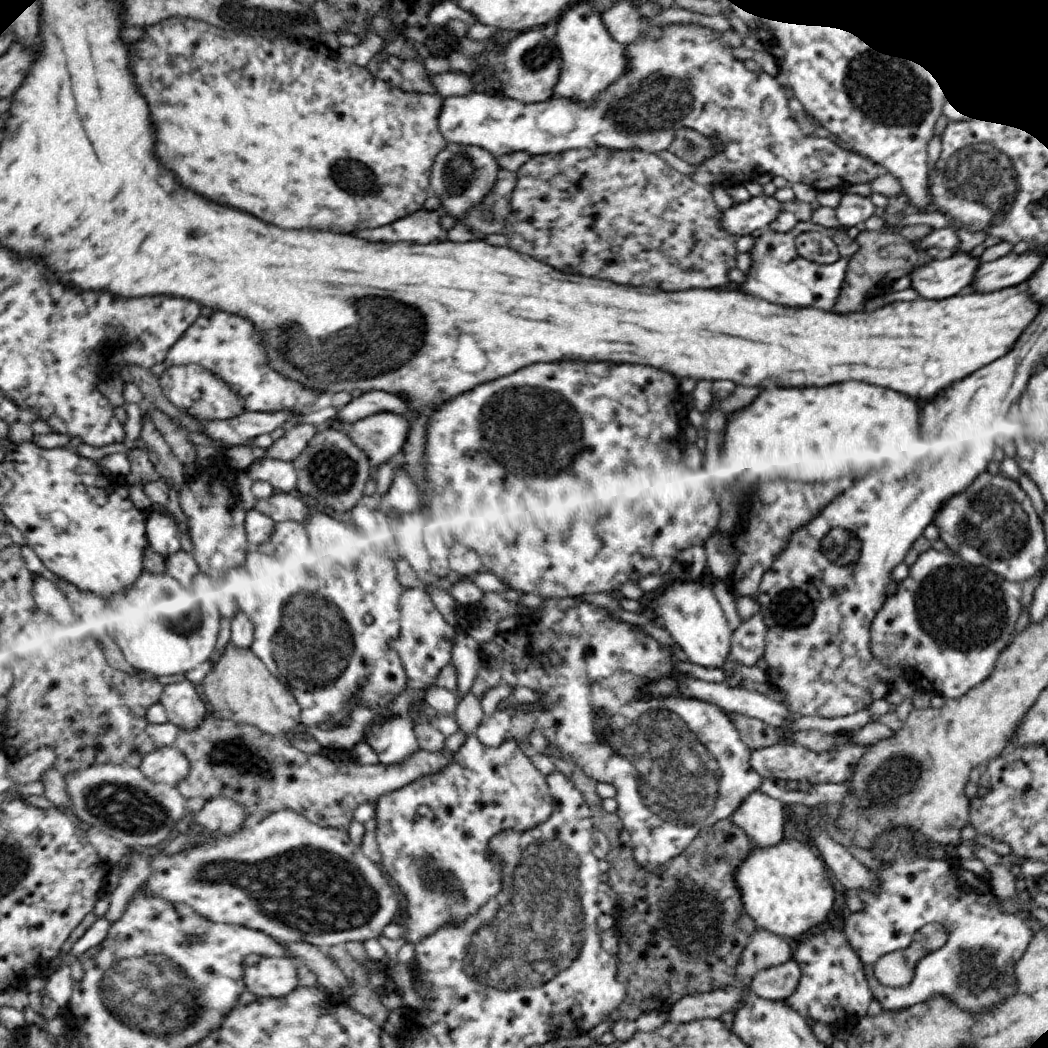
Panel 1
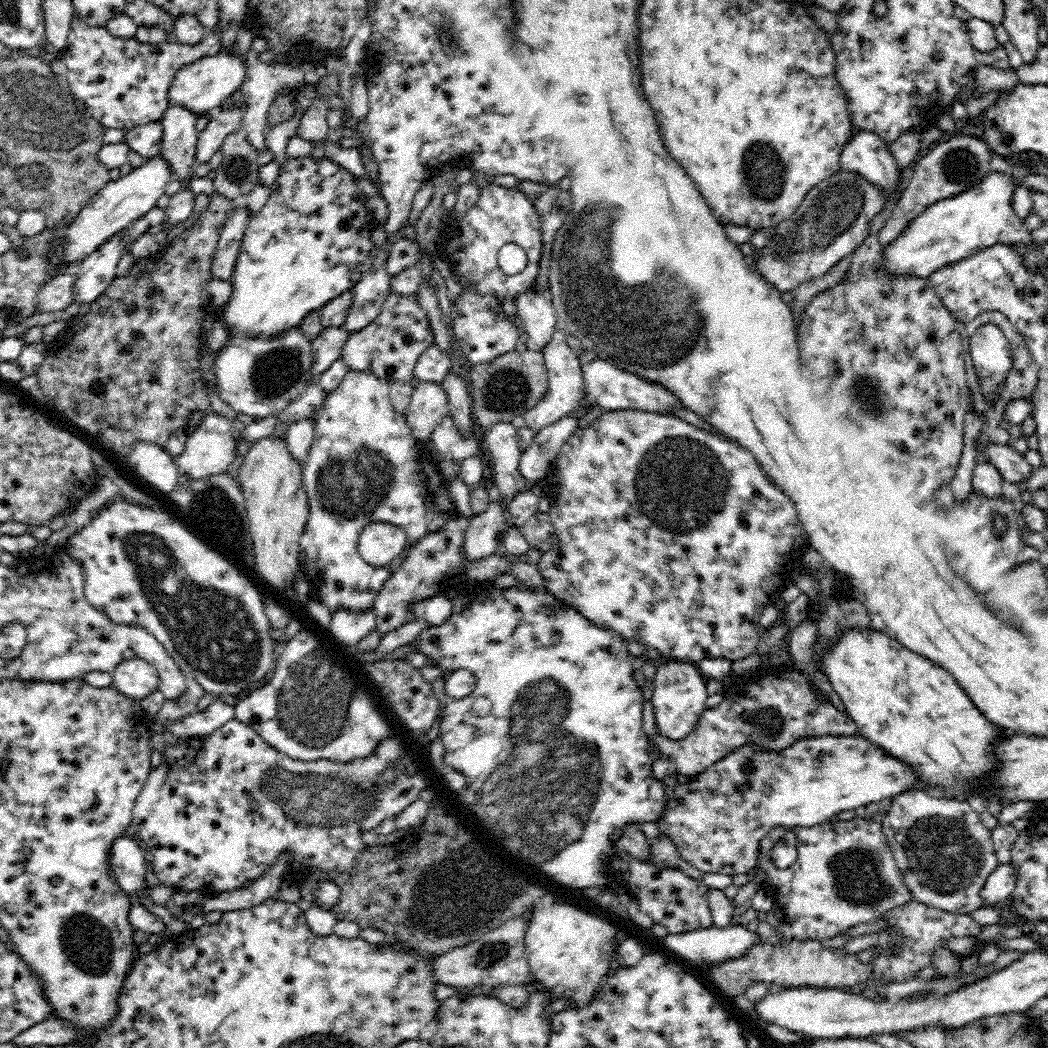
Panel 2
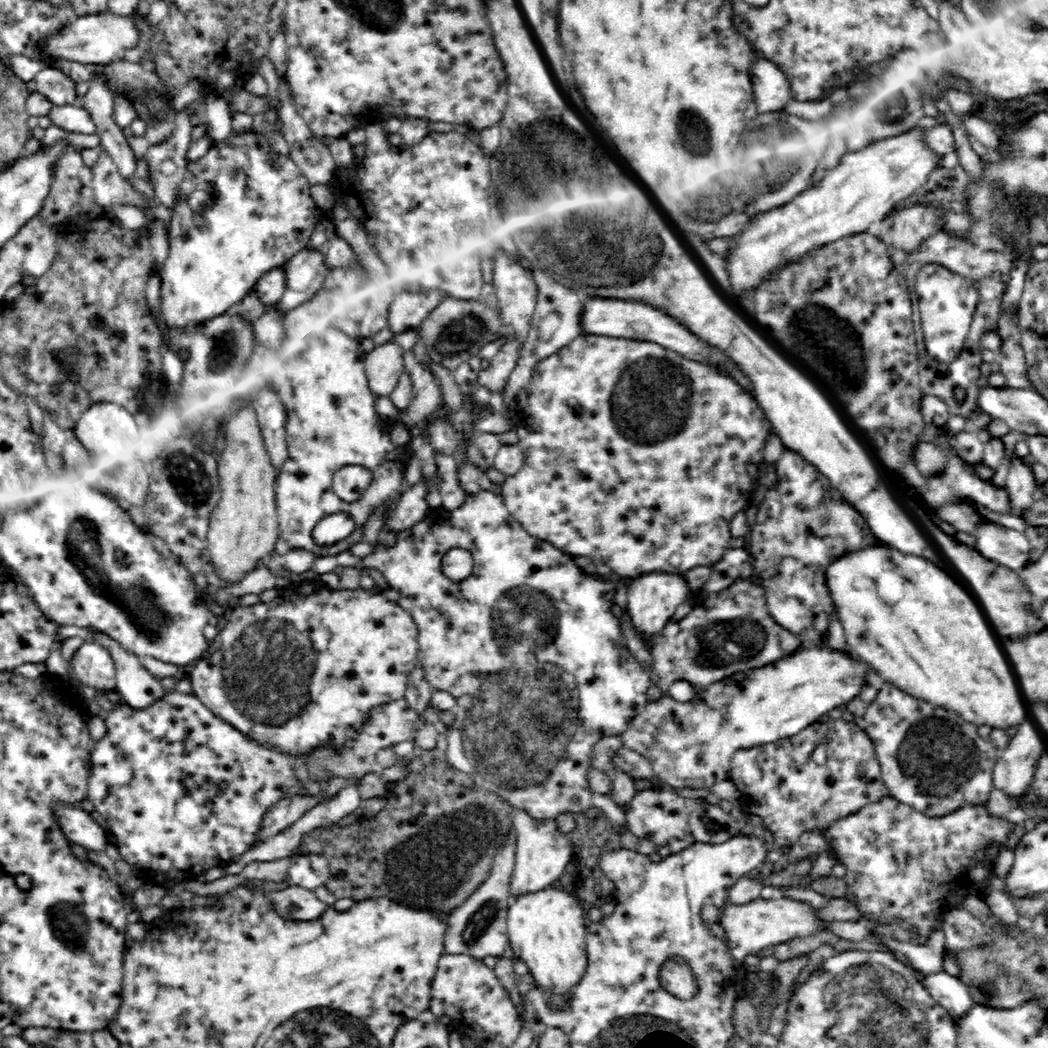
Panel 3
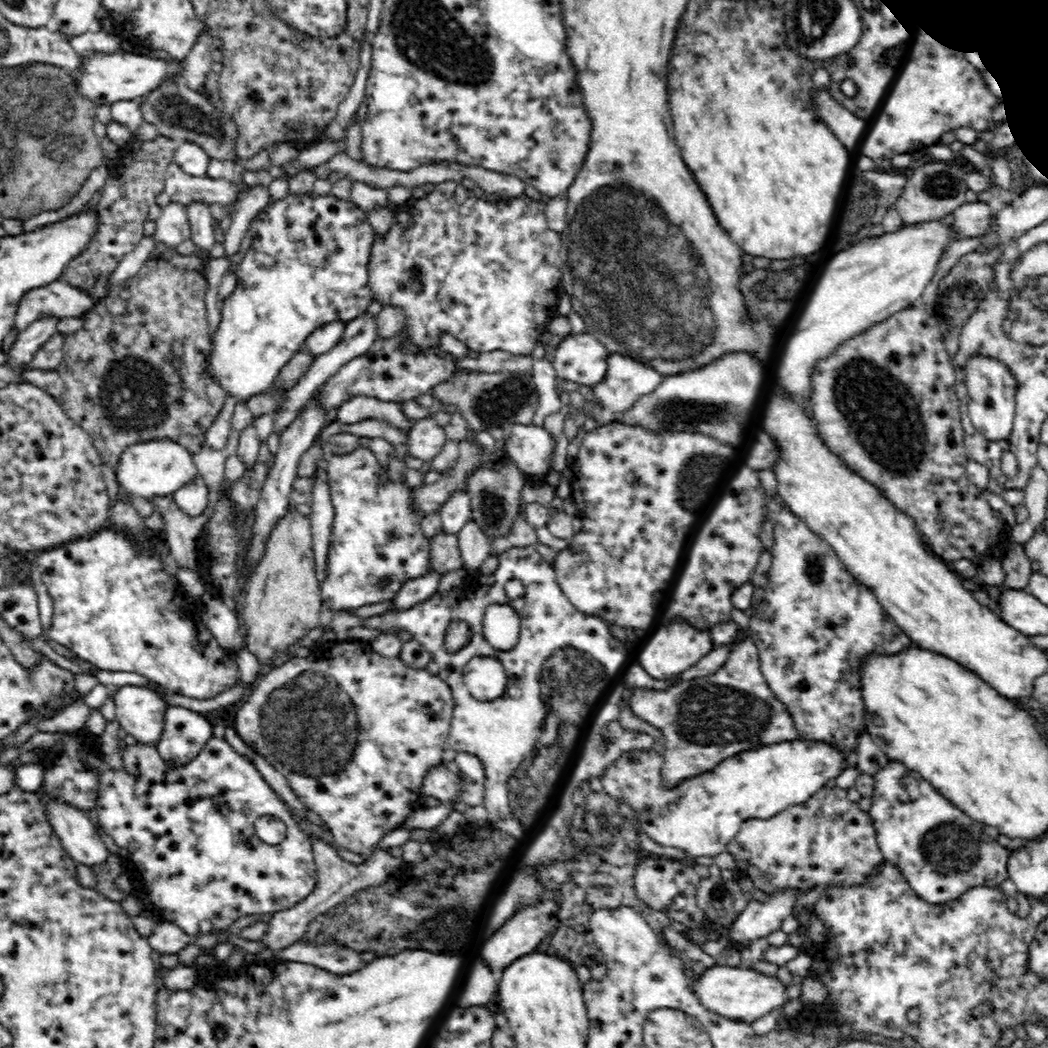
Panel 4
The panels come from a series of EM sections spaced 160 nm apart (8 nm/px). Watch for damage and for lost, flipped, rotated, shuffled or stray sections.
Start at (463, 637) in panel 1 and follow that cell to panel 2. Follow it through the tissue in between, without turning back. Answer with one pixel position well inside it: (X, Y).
(391, 641)

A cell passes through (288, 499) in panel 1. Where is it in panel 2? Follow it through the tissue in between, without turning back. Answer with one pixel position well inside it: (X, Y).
(459, 397)

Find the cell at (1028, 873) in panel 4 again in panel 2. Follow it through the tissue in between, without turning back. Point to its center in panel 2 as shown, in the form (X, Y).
(1000, 887)

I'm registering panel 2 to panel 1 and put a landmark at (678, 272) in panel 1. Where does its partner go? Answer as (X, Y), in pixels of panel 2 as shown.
(881, 439)

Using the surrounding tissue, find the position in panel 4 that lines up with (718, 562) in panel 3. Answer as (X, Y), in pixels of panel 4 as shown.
(728, 629)

